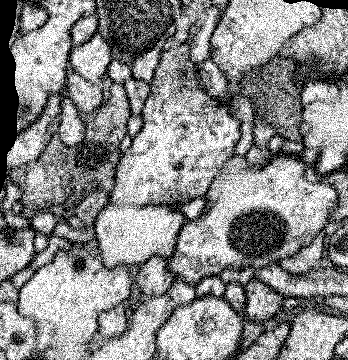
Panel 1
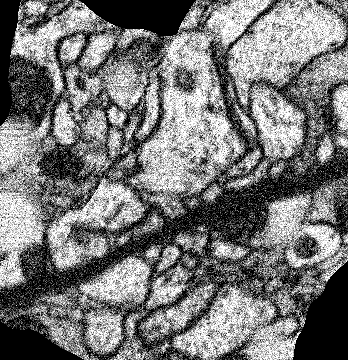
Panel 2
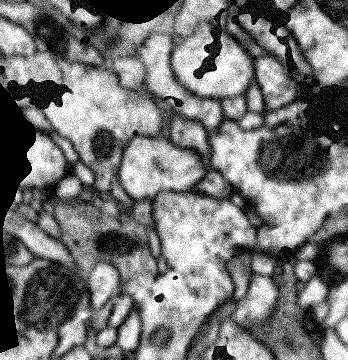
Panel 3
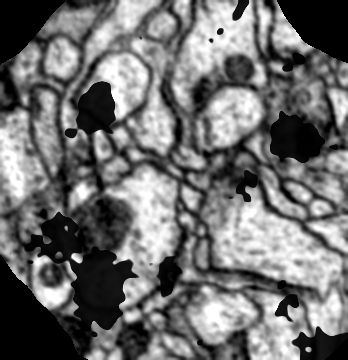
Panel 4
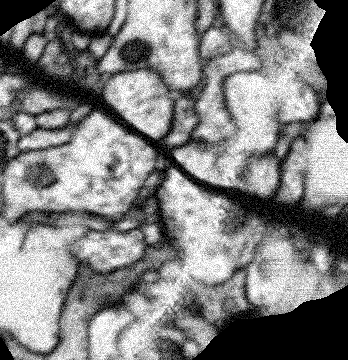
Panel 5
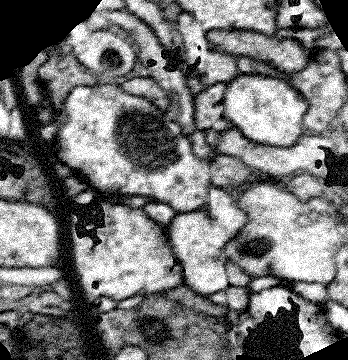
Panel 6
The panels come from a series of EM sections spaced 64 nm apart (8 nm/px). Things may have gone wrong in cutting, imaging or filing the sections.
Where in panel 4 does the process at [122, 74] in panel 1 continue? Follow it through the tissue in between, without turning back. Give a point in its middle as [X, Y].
[319, 208]

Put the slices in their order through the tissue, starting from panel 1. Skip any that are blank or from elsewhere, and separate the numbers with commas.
1, 6, 3, 5, 2, 4

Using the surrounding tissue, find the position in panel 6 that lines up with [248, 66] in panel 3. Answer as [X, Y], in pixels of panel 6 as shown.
[246, 83]

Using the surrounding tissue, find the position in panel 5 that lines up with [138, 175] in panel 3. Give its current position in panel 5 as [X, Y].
[125, 92]

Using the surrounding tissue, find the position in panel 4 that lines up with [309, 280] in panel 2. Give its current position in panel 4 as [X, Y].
[16, 259]

